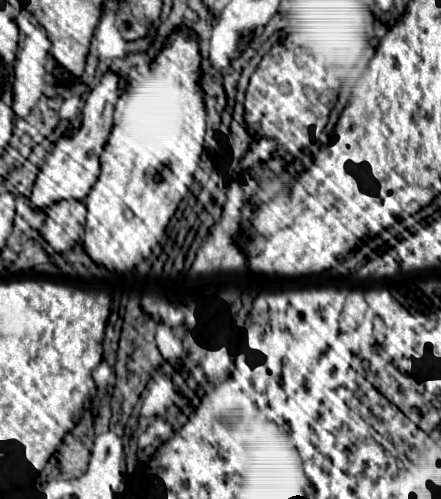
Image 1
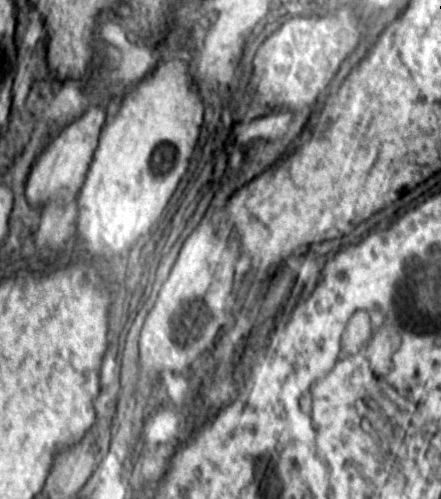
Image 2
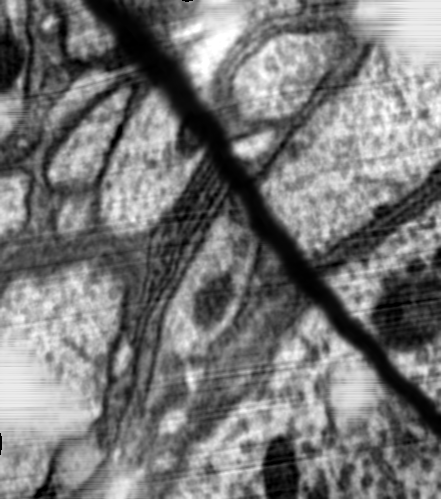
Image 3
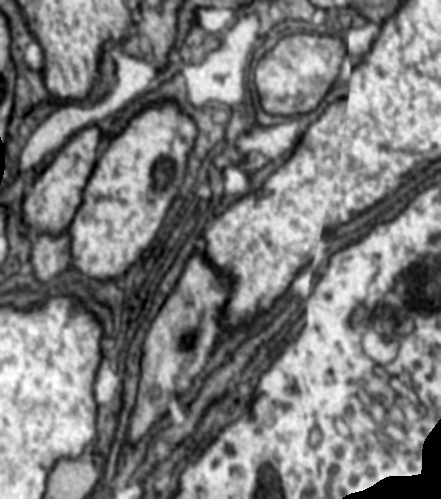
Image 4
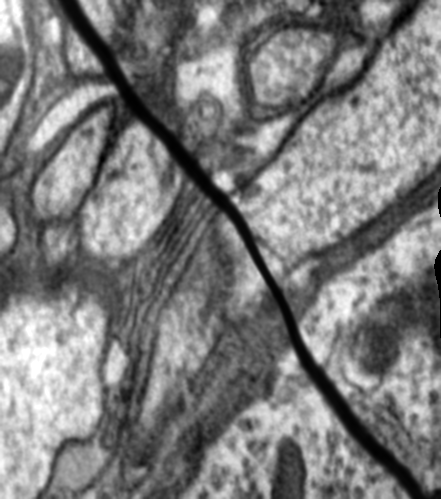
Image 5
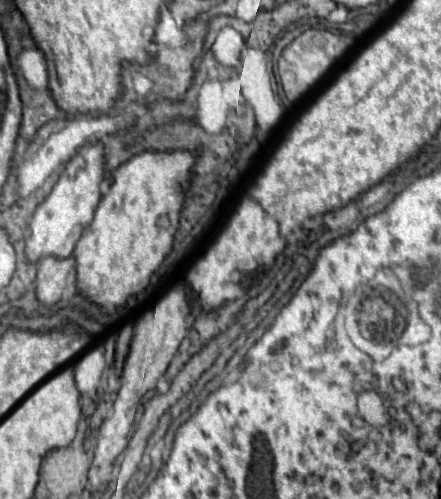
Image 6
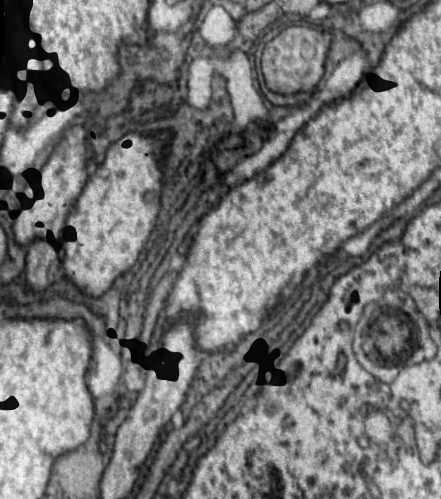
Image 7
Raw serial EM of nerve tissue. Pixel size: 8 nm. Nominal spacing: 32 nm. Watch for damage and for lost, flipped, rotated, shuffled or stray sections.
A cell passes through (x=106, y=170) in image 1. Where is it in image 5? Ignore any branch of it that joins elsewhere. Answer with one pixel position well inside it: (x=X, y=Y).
(x=140, y=180)

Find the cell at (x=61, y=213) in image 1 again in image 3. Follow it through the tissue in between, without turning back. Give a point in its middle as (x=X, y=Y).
(x=78, y=214)

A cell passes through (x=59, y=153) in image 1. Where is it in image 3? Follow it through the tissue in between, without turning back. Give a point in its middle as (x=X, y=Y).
(x=79, y=160)

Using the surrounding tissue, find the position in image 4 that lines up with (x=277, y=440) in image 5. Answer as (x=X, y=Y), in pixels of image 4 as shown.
(x=258, y=466)

